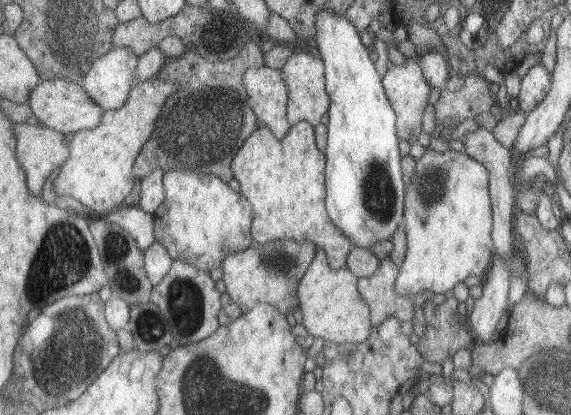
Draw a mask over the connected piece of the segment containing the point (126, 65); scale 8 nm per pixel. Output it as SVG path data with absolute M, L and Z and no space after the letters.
M132 47L114 49L94 63L82 81L82 87L94 99L94 103L102 105L102 109L118 111L130 101L130 93L136 87L134 77L138 63L140 57Z

